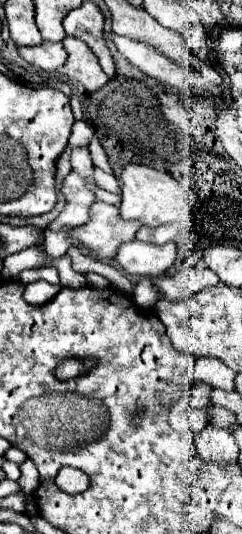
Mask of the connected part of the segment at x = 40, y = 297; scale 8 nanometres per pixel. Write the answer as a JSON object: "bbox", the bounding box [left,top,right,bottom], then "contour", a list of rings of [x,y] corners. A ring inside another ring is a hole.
{"bbox":[23,281,60,305],"contour":[[[36,281],[32,285],[26,285],[23,293],[24,299],[31,305],[44,305],[48,303],[56,293],[60,291],[60,285],[50,285],[46,281]]]}

